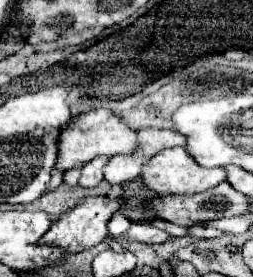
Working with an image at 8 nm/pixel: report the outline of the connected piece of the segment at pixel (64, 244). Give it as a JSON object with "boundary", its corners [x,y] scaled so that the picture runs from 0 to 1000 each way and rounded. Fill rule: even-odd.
{"boundary":[[[340,711],[324,718],[300,747],[269,755],[206,819],[198,834],[166,856],[166,884],[229,884],[245,899],[261,899],[261,913],[308,913],[324,899],[372,892],[387,877],[403,877],[427,848],[427,798],[443,791],[451,769],[466,769],[490,740],[482,711]]]}

